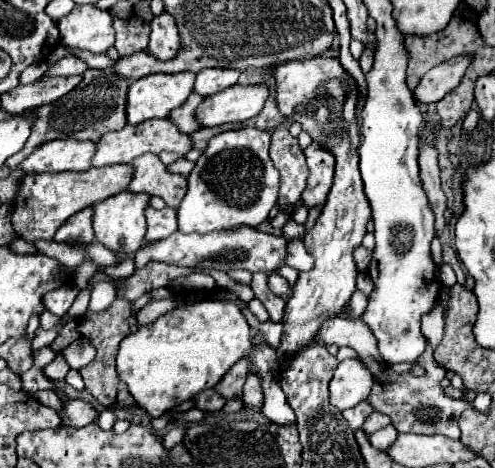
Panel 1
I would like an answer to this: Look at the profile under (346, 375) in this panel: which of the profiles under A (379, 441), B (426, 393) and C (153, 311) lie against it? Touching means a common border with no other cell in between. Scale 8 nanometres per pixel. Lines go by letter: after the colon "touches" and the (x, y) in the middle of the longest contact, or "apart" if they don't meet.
A: apart
B: touches (371, 389)
C: apart

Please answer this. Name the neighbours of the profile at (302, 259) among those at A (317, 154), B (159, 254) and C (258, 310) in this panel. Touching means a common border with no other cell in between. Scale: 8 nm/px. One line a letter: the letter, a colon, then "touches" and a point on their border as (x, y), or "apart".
A: apart
B: touches (287, 251)
C: apart

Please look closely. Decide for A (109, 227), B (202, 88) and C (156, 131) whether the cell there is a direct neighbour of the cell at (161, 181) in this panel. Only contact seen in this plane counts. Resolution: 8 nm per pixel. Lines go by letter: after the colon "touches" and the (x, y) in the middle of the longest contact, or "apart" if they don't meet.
A: touches (139, 192)
B: apart
C: touches (154, 154)

